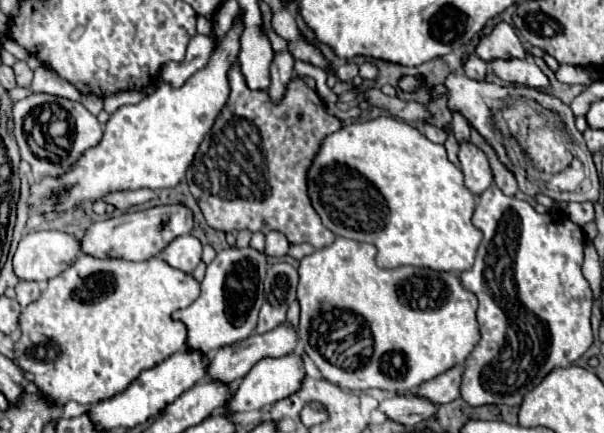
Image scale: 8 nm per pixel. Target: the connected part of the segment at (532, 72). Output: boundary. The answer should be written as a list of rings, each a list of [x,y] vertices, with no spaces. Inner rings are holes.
[[[491,59],[487,65],[505,83],[527,85],[535,89],[543,89],[549,83],[533,59]]]

